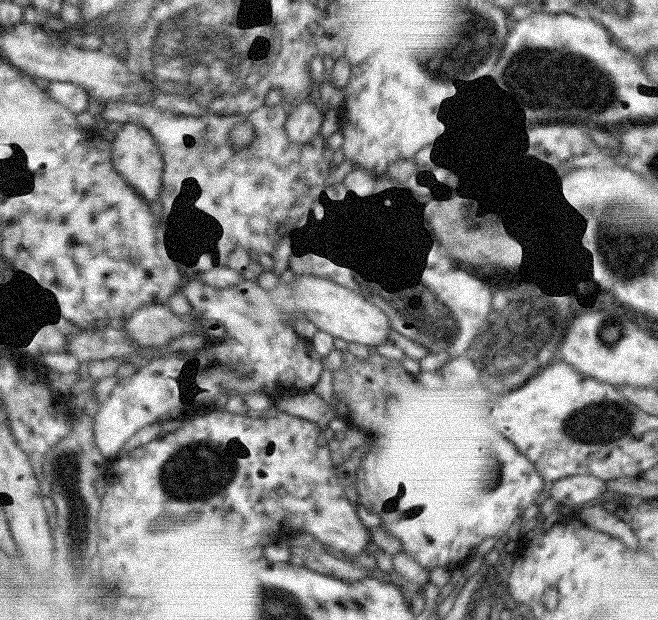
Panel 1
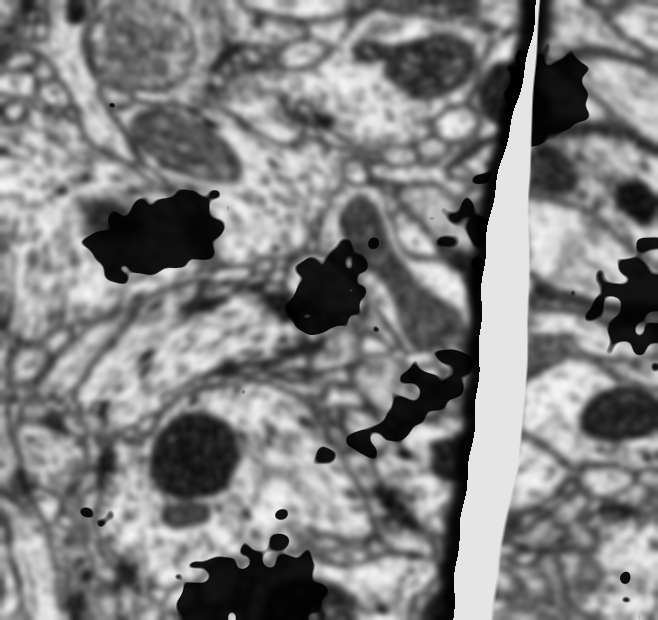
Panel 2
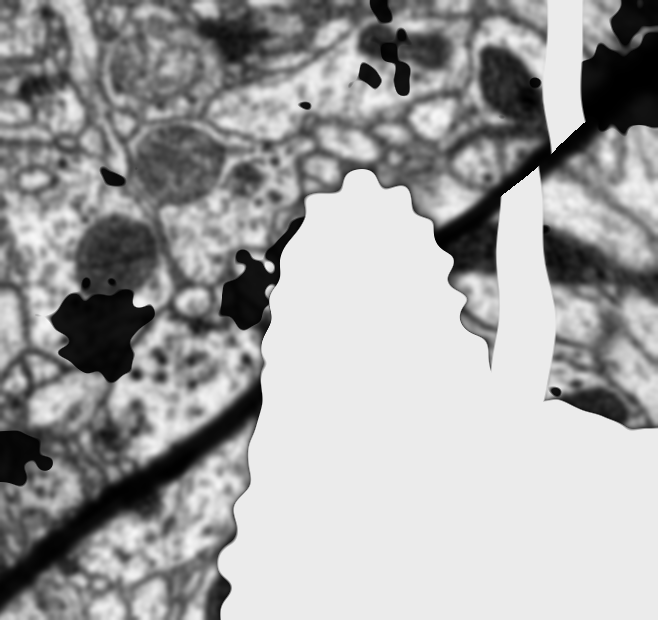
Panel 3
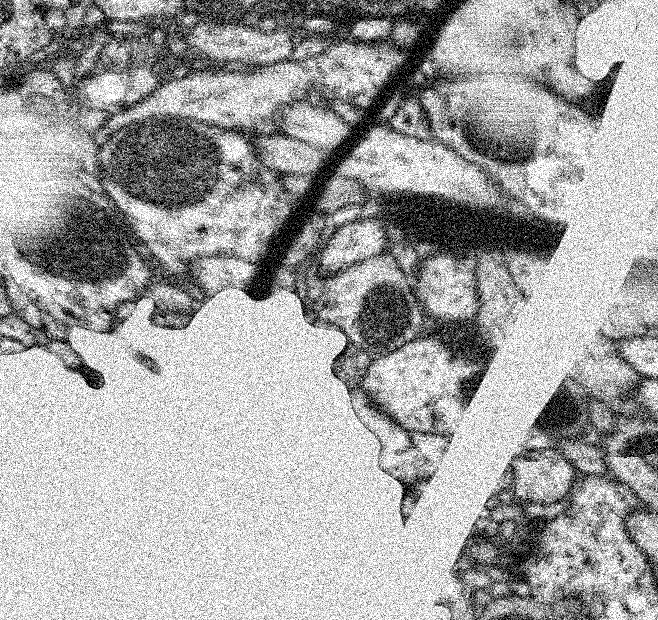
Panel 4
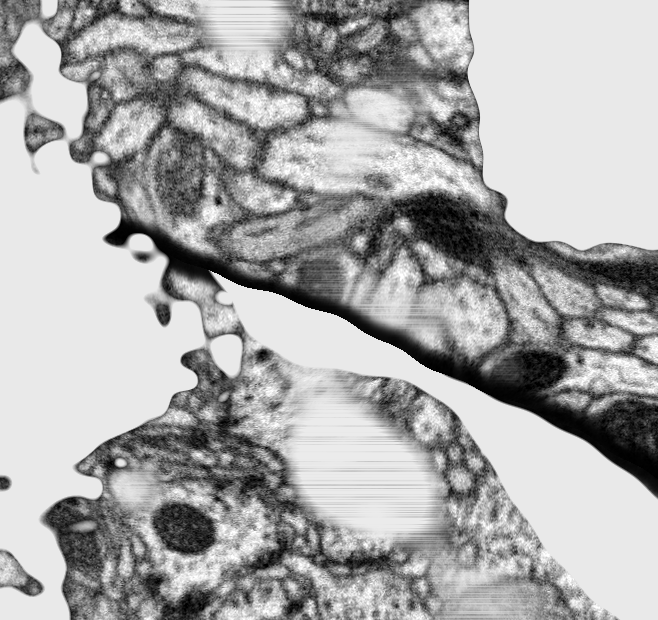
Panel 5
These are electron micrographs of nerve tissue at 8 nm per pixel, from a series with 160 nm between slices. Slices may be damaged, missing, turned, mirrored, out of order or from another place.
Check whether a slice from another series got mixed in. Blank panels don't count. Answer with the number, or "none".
none

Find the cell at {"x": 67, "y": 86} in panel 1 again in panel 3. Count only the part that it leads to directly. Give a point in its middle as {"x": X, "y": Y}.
{"x": 11, "y": 112}

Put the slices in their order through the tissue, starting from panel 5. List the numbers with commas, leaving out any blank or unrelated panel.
5, 4, 3, 2, 1

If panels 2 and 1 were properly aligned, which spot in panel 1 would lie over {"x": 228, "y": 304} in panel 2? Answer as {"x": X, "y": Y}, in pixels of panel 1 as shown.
{"x": 233, "y": 327}

